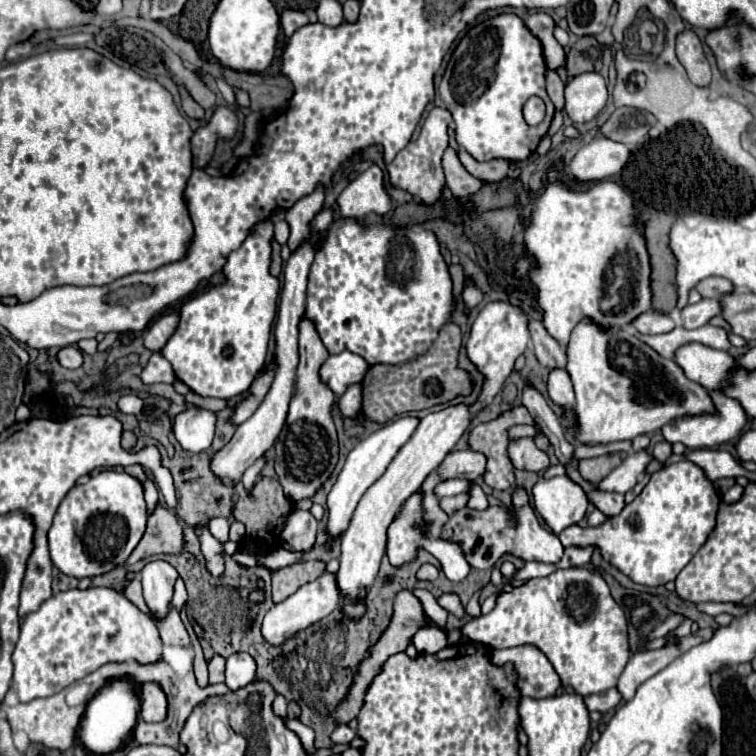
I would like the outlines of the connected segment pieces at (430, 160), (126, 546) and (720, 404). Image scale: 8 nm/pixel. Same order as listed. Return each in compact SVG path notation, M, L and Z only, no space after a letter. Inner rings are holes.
M433 108L429 112L427 120L423 122L423 128L421 128L419 138L413 140L413 142L409 142L395 156L395 160L387 166L389 184L393 188L401 188L401 190L409 192L415 202L425 204L429 208L441 200L441 194L443 194L443 188L445 188L445 174L443 174L441 160L443 160L445 148L449 148L447 122L451 122L451 114L445 108Z
M101 470L89 478L87 484L73 486L63 502L57 508L57 514L53 518L53 526L49 530L49 552L53 564L67 576L85 578L85 576L99 576L113 568L117 568L121 562L127 560L127 556L133 552L137 542L141 540L145 532L145 500L143 500L143 486L127 472L115 472L115 470ZM101 516L107 516L115 520L113 516L119 516L125 524L125 540L115 538L111 534L111 542L107 538L99 538L101 534ZM117 540L117 542L115 542ZM109 548L115 548L113 552L107 552Z
M709 392L713 402L715 402L715 408L717 408L717 416L693 416L693 418L679 418L679 420L673 420L671 424L663 426L663 438L669 442L669 444L675 444L675 442L681 442L685 444L687 448L691 450L697 450L697 448L715 448L727 440L735 440L739 434L741 434L741 428L745 424L745 410L741 408L739 402L727 398L723 392Z

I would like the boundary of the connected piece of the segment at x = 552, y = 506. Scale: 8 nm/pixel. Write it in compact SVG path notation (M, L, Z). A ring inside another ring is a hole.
M565 474L553 476L549 480L539 478L539 482L533 486L533 500L537 512L555 534L571 524L577 524L589 506L585 492L581 492L581 484L569 480Z

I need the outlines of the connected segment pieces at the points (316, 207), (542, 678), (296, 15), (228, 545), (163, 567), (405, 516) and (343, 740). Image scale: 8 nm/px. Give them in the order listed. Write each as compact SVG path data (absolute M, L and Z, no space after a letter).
M317 188L313 194L301 198L291 210L287 210L287 222L291 228L287 246L291 250L297 248L297 244L301 244L301 240L309 240L309 220L313 220L313 216L317 216L317 212L321 212L323 196L325 196L323 188Z
M517 646L507 650L495 650L491 656L493 664L503 668L505 664L513 664L517 674L517 690L521 696L529 698L549 698L553 696L561 682L557 672L545 654L535 646Z
M283 10L283 14L281 14L281 28L283 28L285 36L291 36L299 26L303 26L307 22L309 22L309 18L301 10Z
M195 524L193 530L197 532L197 538L201 540L201 552L205 552L205 562L211 576L221 576L225 570L225 556L231 556L237 552L237 542L219 542L205 524Z
M153 560L143 566L141 578L143 578L143 596L147 606L155 616L163 616L173 596L177 570L165 560Z
M413 494L399 510L399 516L391 522L387 530L387 556L391 564L399 566L415 558L419 546L419 534L415 530L415 524L419 524L421 530L427 532L421 522L421 514L421 494Z
M347 724L337 726L335 732L333 732L333 736L331 736L331 740L337 742L337 744L349 744L353 738L355 738L355 730L351 730Z

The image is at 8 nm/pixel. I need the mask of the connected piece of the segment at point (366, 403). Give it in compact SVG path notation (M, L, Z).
M449 322L443 326L443 336L435 340L435 344L429 348L427 354L419 356L415 362L399 364L399 366L387 366L387 364L375 364L369 366L365 378L363 378L363 406L361 414L369 422L387 424L389 420L395 420L397 416L419 412L425 408L433 408L439 404L453 402L457 396L469 396L473 388L473 380L469 372L461 370L457 366L459 358L459 326Z

